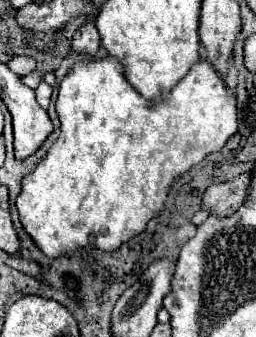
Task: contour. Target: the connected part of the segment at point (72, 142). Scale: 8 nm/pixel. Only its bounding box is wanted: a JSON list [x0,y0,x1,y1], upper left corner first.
[16,57,238,257]

